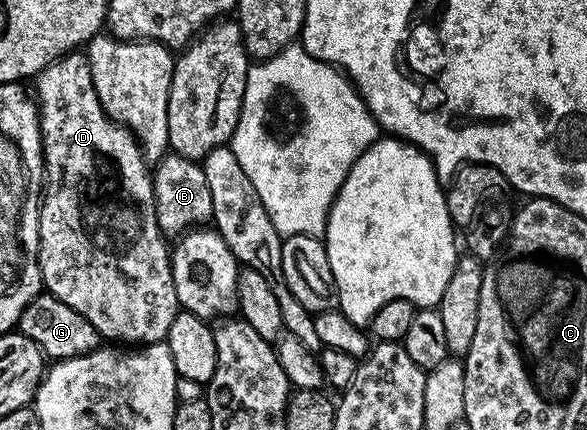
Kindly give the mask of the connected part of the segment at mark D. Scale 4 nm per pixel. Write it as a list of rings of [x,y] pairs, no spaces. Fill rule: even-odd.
[[[73,51],[60,58],[52,65],[48,65],[34,78],[36,84],[35,100],[38,102],[40,115],[40,136],[44,138],[44,172],[42,174],[42,196],[40,199],[40,246],[38,247],[37,263],[40,265],[40,274],[44,280],[44,289],[58,298],[66,307],[74,307],[78,315],[90,319],[94,327],[99,331],[101,338],[112,343],[128,343],[136,347],[155,345],[163,342],[170,331],[170,323],[174,323],[177,312],[180,309],[178,295],[174,291],[174,275],[172,274],[172,259],[170,245],[164,236],[164,232],[158,227],[158,215],[154,203],[154,187],[149,162],[144,160],[144,152],[141,151],[136,136],[116,121],[112,121],[106,115],[98,95],[94,91],[94,79],[90,75],[90,63],[83,52]]]

